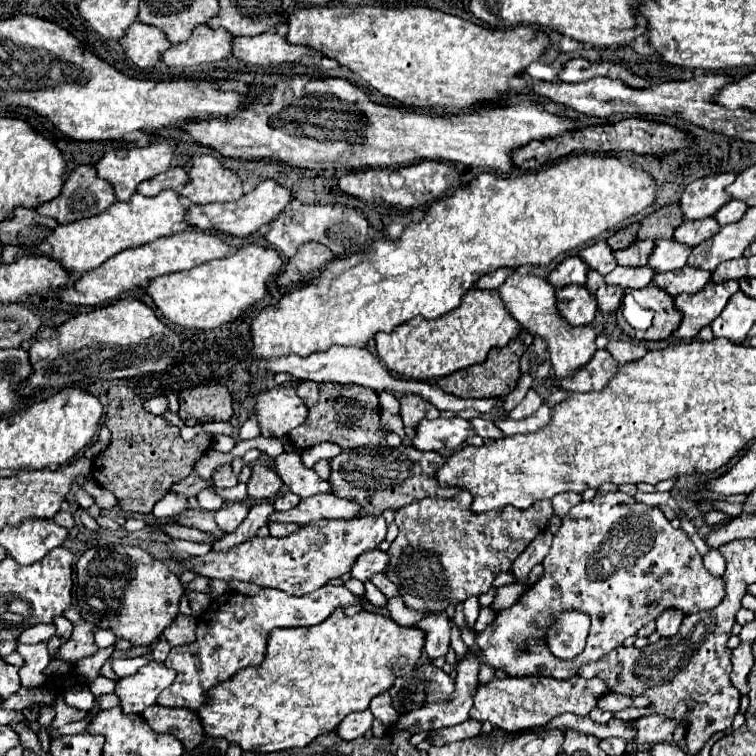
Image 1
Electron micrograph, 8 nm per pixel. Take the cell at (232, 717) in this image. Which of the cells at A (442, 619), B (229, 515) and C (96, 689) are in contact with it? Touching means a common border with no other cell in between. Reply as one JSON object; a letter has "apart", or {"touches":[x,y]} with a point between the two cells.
{"A":{"touches":[424,633]},"B":"apart","C":"apart"}

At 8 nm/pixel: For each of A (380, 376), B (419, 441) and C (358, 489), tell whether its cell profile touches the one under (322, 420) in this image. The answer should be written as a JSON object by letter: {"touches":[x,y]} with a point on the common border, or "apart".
{"A":{"touches":[339,383]},"B":"apart","C":{"touches":[362,446]}}

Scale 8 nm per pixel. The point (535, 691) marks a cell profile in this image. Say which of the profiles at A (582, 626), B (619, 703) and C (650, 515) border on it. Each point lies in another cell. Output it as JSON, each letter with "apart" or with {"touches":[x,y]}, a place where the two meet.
{"A":"apart","B":{"touches":[601,697]},"C":{"touches":[542,675]}}

